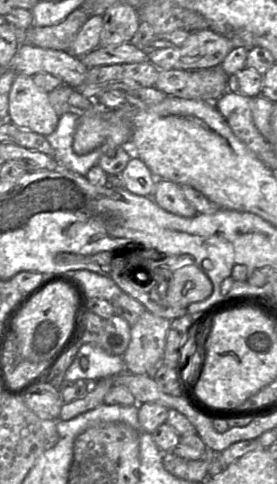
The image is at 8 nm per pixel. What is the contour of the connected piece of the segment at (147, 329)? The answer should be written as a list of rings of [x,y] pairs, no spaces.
[[[145,310],[130,327],[130,341],[122,356],[126,371],[152,376],[152,371],[162,361],[170,322]]]

